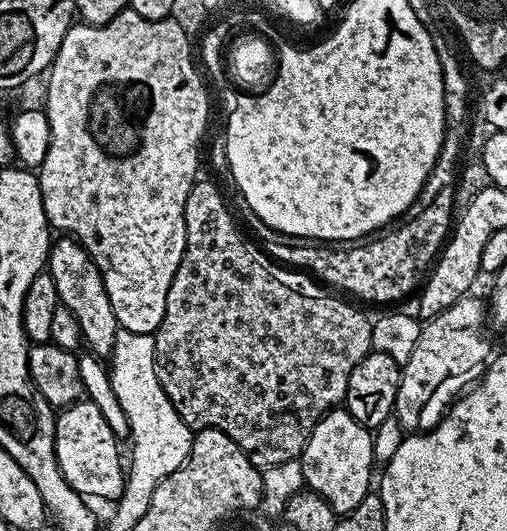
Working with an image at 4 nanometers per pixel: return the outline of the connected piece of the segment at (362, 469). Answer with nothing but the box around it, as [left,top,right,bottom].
[300,408,373,515]

